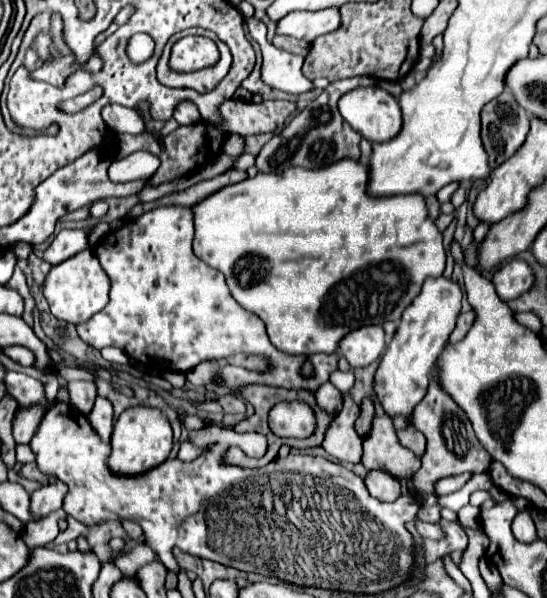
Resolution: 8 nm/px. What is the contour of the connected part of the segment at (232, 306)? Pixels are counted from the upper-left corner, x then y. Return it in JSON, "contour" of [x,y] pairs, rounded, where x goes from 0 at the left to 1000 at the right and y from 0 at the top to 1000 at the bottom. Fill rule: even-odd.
{"contour":[[[344,344],[282,348],[186,395],[172,411],[172,425],[201,462],[201,505],[186,522],[172,525],[165,538],[139,545],[143,562],[176,585],[194,579],[219,582],[245,605],[285,615],[293,625],[336,625],[373,602],[417,599],[431,589],[490,595],[497,615],[486,625],[428,612],[399,622],[391,639],[420,649],[424,659],[439,659],[453,642],[578,656],[600,639],[603,625],[618,619],[618,592],[530,595],[508,589],[494,575],[479,535],[424,498],[406,455],[355,428],[351,398],[355,368],[351,348]],[[559,599],[574,609],[574,632],[548,629],[548,612]]]}

